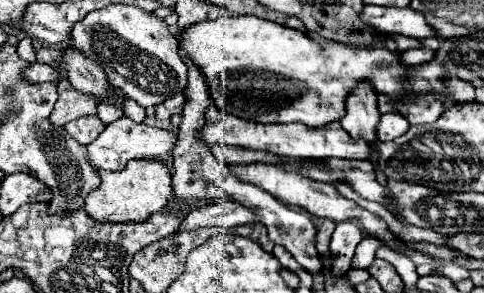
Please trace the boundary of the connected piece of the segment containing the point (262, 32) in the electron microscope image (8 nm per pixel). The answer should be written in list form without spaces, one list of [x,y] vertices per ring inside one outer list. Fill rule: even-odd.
[[[227,16],[219,20],[207,20],[203,24],[195,24],[181,34],[179,46],[183,52],[203,70],[213,104],[225,112],[239,116],[243,120],[255,122],[303,122],[313,128],[321,128],[329,122],[341,120],[345,114],[345,98],[347,92],[359,84],[369,82],[377,92],[385,94],[399,94],[399,92],[443,92],[447,82],[441,80],[443,74],[455,72],[455,68],[447,66],[447,40],[441,42],[441,50],[437,50],[433,62],[405,68],[399,60],[399,54],[389,52],[385,48],[353,48],[345,44],[337,44],[333,40],[323,40],[319,36],[305,36],[305,32],[261,20],[257,16]],[[299,98],[299,116],[297,108],[293,108],[293,100]]]

